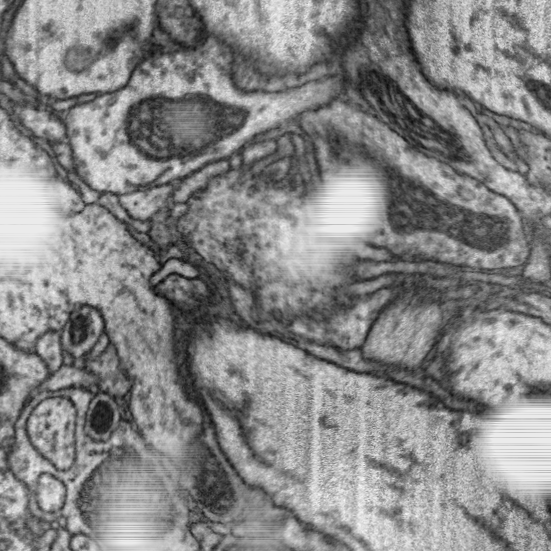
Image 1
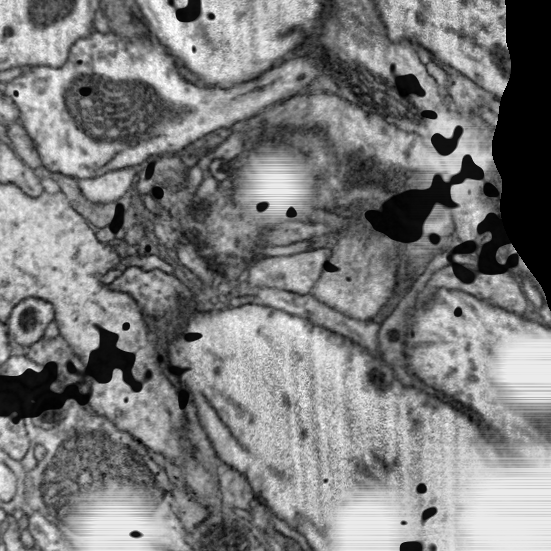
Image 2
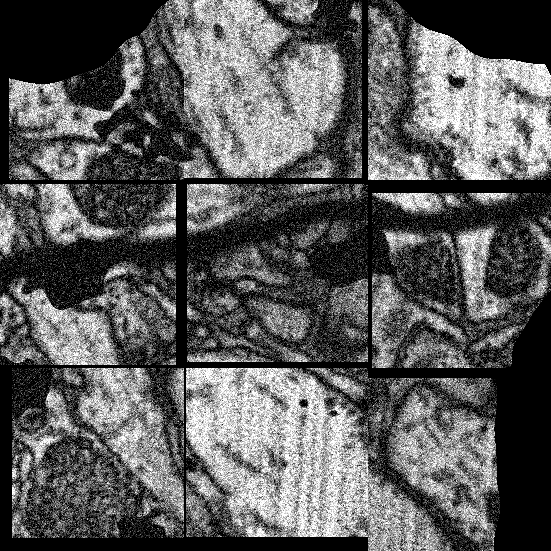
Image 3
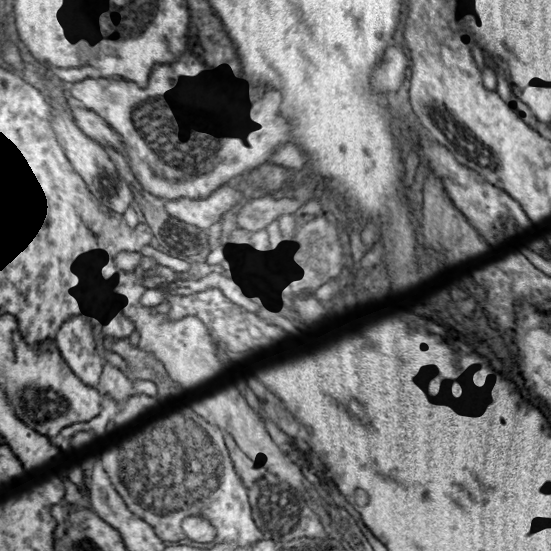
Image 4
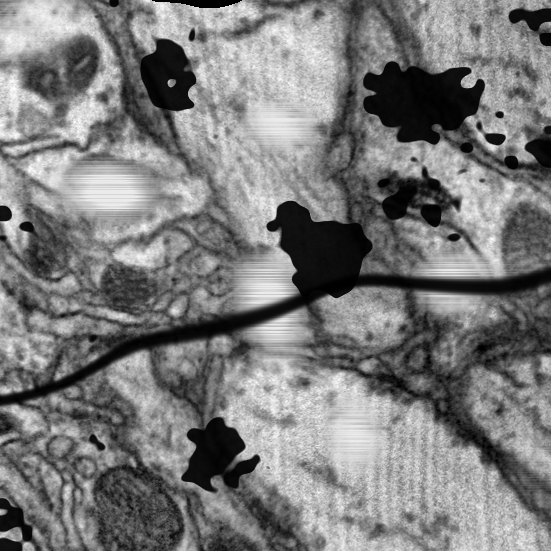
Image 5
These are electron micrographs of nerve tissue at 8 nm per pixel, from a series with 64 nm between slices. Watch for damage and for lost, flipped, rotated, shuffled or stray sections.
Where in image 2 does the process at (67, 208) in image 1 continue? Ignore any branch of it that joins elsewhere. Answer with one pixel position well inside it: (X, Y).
(8, 168)

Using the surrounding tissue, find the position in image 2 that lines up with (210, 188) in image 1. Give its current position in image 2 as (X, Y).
(162, 180)

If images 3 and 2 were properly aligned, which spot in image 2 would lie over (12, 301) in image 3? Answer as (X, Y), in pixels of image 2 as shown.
(42, 299)

